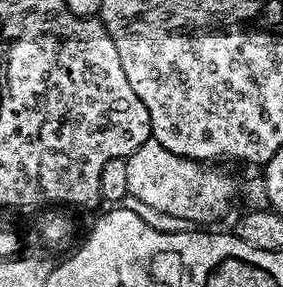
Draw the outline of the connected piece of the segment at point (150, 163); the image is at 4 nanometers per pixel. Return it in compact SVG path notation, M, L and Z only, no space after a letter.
M154 138L142 144L127 158L129 194L154 209L185 219L193 225L211 223L222 217L237 187L227 175L165 150Z

